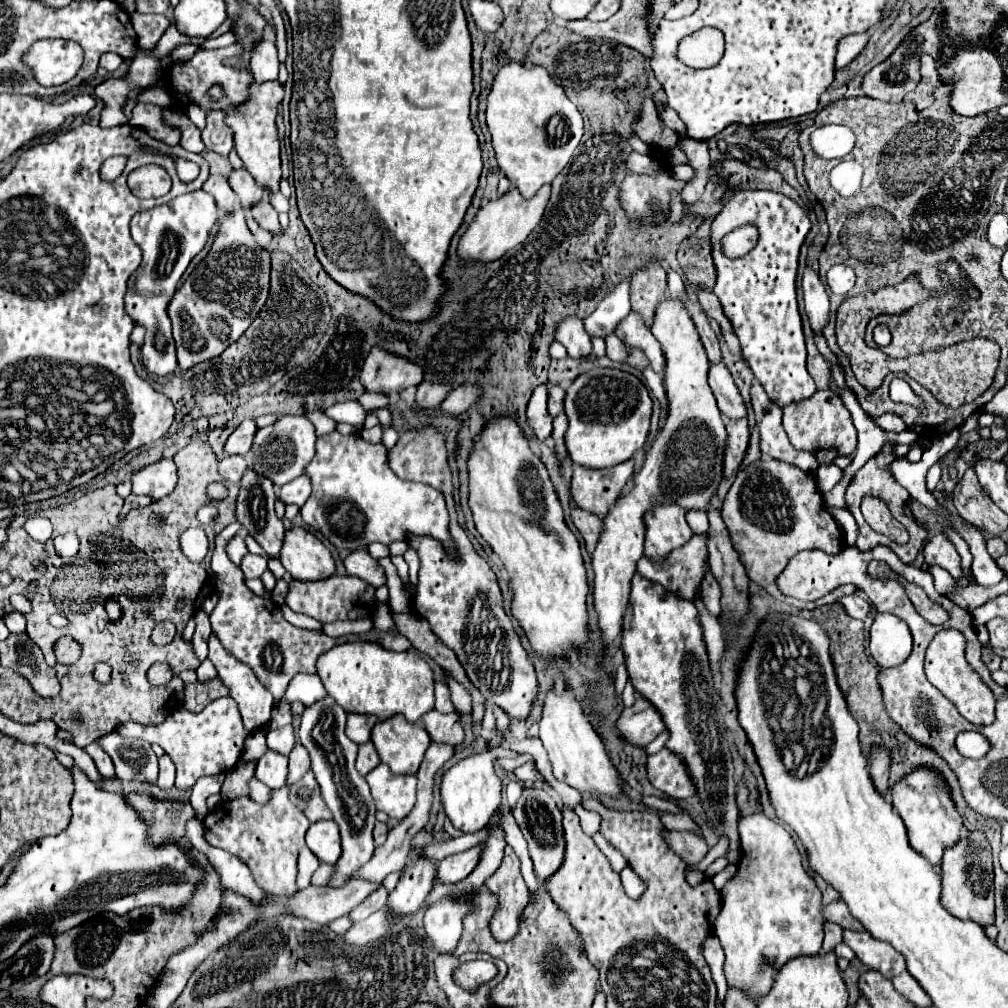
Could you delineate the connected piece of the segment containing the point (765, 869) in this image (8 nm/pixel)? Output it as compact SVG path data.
M764 814L744 816L738 824L742 840L742 858L738 872L722 888L724 908L714 922L726 962L724 974L728 986L740 988L758 1004L772 988L778 970L798 956L820 954L824 940L822 892L814 878L802 866L802 856L792 836Z

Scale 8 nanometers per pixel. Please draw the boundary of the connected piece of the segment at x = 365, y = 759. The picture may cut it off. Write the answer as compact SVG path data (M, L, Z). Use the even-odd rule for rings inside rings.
M364 742L358 746L358 758L356 758L356 768L362 776L366 776L370 770L374 770L380 764L378 752L372 742Z

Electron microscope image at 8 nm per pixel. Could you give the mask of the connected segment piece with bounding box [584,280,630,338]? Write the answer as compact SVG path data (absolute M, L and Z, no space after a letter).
M630 280L620 282L614 292L610 292L600 304L598 310L584 318L584 328L588 336L606 338L616 332L616 326L630 314Z

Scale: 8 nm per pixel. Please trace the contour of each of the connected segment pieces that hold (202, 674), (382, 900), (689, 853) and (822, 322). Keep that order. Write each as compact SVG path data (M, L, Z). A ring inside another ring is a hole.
M206 659L200 664L200 670L196 670L196 676L198 676L198 682L204 684L204 682L216 678L216 668L212 666L212 662L209 659Z
M380 886L380 888L374 890L356 910L352 910L350 918L352 918L354 922L364 920L364 918L368 918L370 914L374 914L376 910L384 908L384 906L386 906L386 890L384 890L384 886Z
M666 830L666 838L668 838L668 844L676 850L676 854L680 854L680 858L690 866L694 862L700 862L708 848L706 848L706 842L696 836L696 834L690 834L690 832L672 832L672 830Z
M806 268L806 274L802 278L802 292L804 292L804 310L808 314L810 326L816 334L822 334L830 320L830 302L824 284L820 282L818 274L810 268Z

